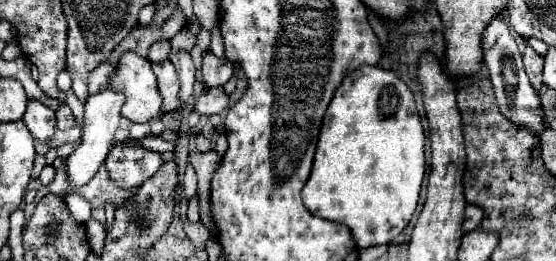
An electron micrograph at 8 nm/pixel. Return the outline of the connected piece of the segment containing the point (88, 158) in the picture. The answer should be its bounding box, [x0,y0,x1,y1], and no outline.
[59,90,123,188]

